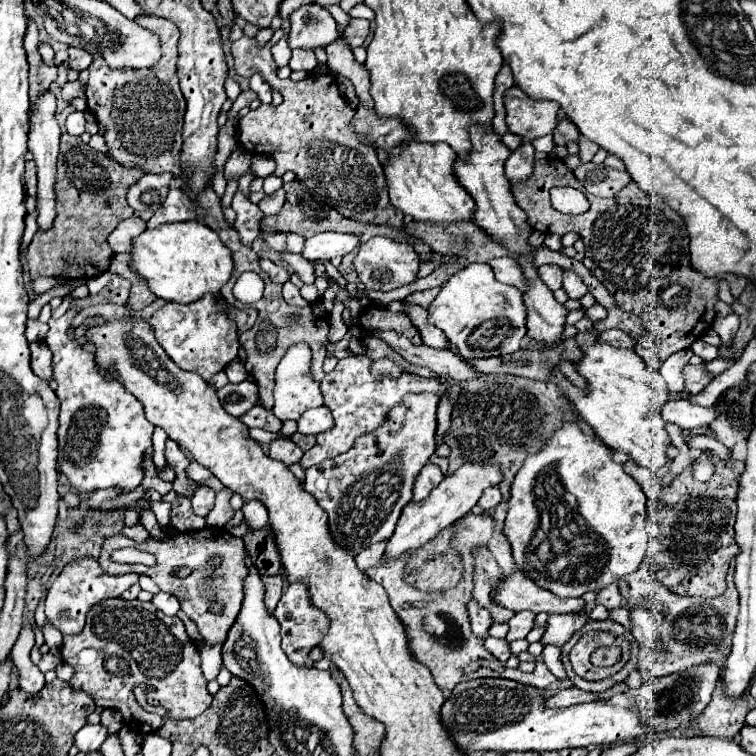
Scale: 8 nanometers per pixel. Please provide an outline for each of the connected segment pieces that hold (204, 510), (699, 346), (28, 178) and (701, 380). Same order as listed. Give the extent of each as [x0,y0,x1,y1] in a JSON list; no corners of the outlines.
[[191,486,215,516],[691,340,717,364],[25,160,37,196],[685,364,711,394]]

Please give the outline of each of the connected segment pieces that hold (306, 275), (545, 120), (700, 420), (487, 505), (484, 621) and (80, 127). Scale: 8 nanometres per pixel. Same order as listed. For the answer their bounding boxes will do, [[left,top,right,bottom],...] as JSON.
[[283,252,315,284],[503,86,559,142],[663,400,721,428],[479,486,501,512],[467,600,493,638],[65,112,85,136]]

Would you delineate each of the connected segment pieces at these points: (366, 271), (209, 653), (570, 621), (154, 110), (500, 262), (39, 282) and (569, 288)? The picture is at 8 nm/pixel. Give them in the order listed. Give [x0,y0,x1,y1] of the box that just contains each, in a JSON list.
[[353,238,421,290],[201,644,221,680],[541,612,587,646],[85,16,185,178],[487,256,527,292],[31,278,57,294],[563,270,587,300]]

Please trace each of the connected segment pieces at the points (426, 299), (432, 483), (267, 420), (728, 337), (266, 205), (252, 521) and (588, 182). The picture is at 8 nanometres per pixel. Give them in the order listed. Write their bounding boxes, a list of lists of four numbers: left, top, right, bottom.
[[407,288,439,308],[413,464,443,502],[239,406,281,432],[713,314,739,348],[257,188,285,214],[241,500,268,529],[573,162,631,198]]

